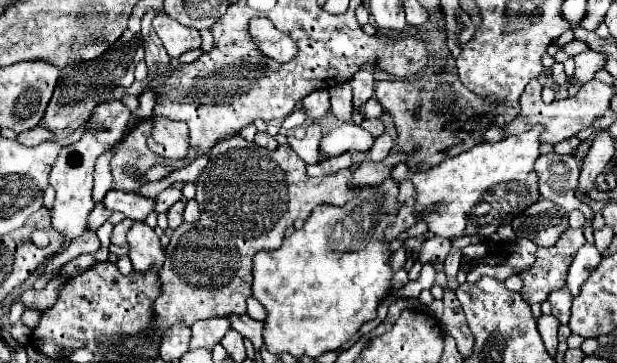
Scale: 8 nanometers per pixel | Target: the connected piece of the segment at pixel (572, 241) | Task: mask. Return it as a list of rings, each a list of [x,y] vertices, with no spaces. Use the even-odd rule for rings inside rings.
[[[567,228],[555,246],[539,248],[537,260],[531,270],[519,274],[523,280],[521,296],[525,302],[535,304],[547,300],[549,292],[561,288],[567,278],[567,270],[577,254],[577,250],[585,244],[583,230]]]

